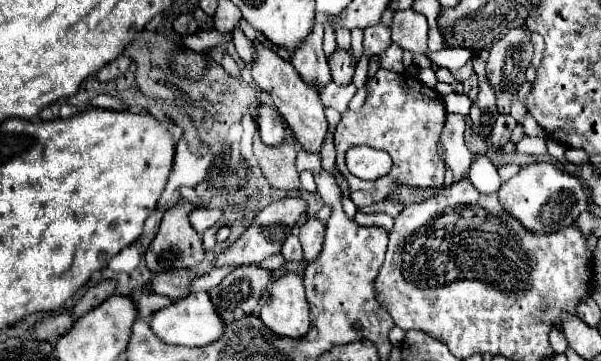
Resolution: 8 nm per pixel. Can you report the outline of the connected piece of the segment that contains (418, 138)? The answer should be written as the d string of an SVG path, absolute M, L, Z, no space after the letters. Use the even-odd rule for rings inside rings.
M379 68L377 74L367 82L367 100L361 106L361 110L359 112L349 112L349 110L343 112L341 120L339 120L337 128L335 128L335 134L333 134L335 136L335 148L337 148L337 168L347 178L347 184L349 184L349 190L351 190L349 198L353 200L353 204L357 208L363 208L363 206L371 206L373 202L381 202L381 200L391 196L391 190L395 186L401 186L401 184L409 184L413 188L439 188L443 184L445 166L443 166L441 158L437 156L435 144L439 140L443 124L445 124L445 106L443 106L441 96L435 90L423 86L413 76L397 74L397 72L391 72L391 70ZM361 144L389 152L389 156L393 160L393 168L391 168L391 172L387 176L377 178L373 182L365 182L365 180L355 178L347 170L347 166L345 166L345 152L349 148L361 146Z

